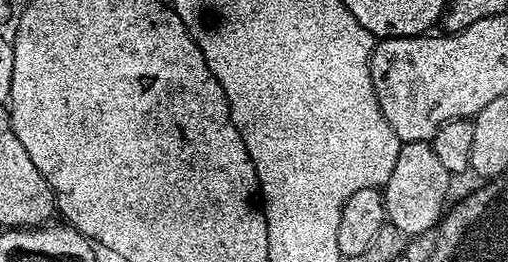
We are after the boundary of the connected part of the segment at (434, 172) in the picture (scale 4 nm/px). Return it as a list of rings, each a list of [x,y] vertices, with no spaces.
[[[404,142],[399,151],[399,159],[395,159],[391,179],[387,179],[387,183],[383,186],[388,224],[410,238],[427,232],[429,228],[432,230],[441,221],[443,210],[446,208],[445,196],[449,193],[449,181],[451,175],[447,167],[443,167],[443,163],[435,156],[430,142]]]

